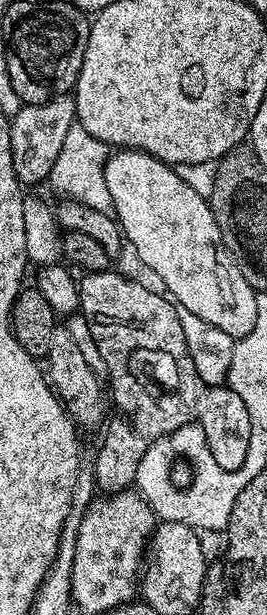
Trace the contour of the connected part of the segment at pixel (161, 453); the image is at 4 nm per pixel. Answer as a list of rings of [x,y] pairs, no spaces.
[[[192,422],[181,426],[177,431],[170,432],[157,442],[153,442],[149,450],[145,450],[139,463],[138,491],[156,513],[173,511],[175,503],[179,500],[180,489],[171,483],[171,470],[182,460],[186,461],[191,470],[191,482],[185,488],[186,523],[204,533],[205,531],[222,533],[233,514],[237,496],[241,494],[239,476],[227,476],[229,470],[221,470],[221,466],[217,466],[217,458],[213,458],[211,453],[208,433],[198,423]]]

